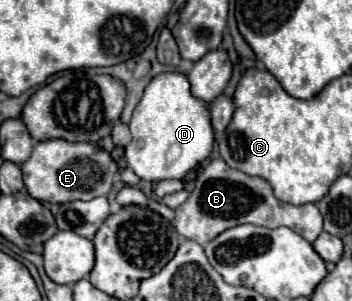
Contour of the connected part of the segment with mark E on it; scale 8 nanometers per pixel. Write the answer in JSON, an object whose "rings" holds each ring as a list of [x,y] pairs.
{"rings":[[[41,141],[35,143],[31,157],[21,165],[25,189],[37,201],[67,203],[67,201],[89,201],[99,195],[107,195],[117,173],[117,163],[111,155],[97,145],[69,143],[69,141]]]}

